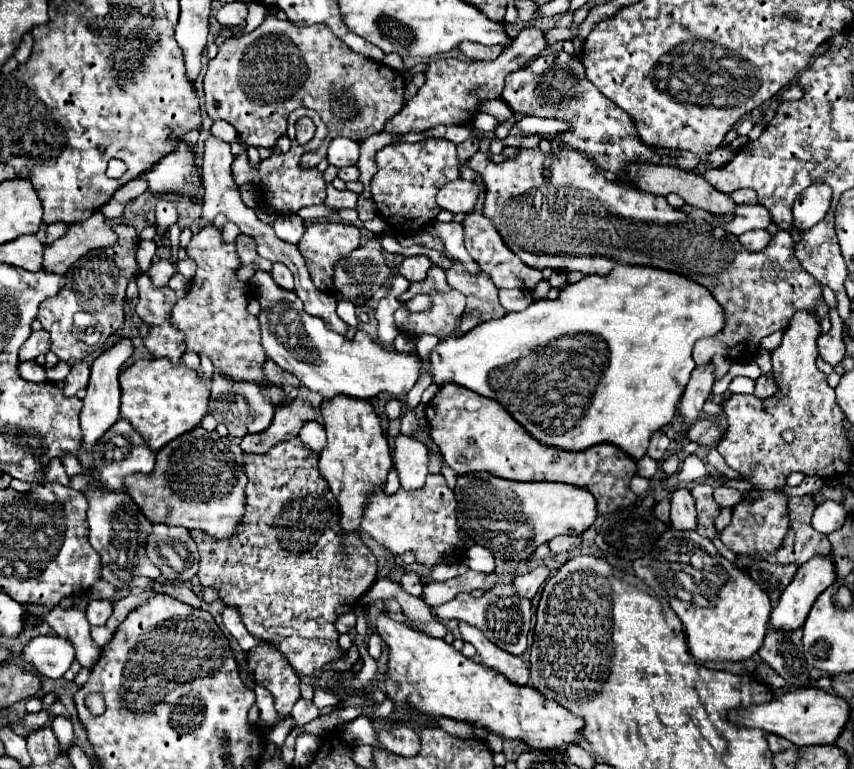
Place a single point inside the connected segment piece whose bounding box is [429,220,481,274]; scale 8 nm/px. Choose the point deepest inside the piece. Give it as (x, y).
(451, 234)

